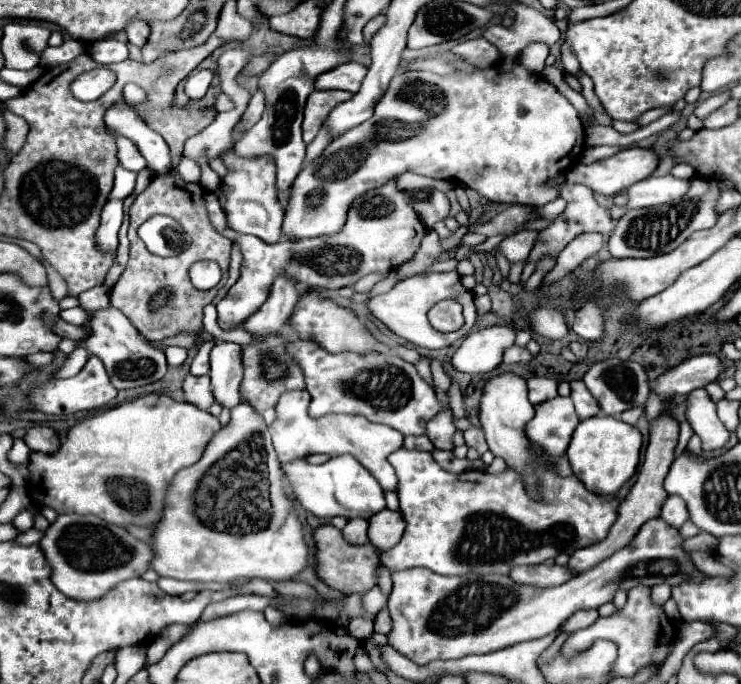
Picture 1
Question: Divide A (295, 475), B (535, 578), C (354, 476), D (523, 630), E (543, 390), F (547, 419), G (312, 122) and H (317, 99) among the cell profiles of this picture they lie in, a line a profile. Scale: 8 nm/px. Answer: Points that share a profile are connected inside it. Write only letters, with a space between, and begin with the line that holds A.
A C
B
D
E
F
G H

